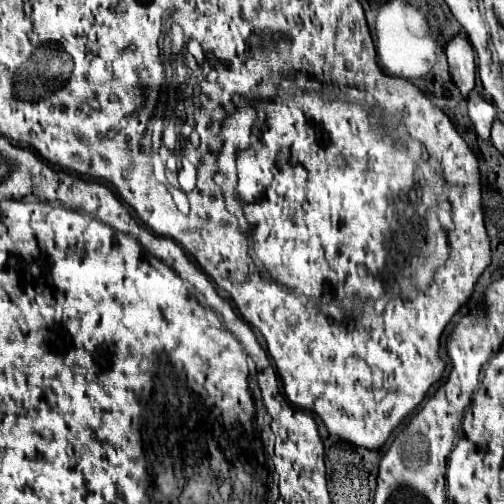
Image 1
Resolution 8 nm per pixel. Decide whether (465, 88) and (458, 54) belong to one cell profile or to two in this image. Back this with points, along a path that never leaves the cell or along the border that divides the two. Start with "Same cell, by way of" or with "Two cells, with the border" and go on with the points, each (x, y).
Same cell, by way of (467, 79)

